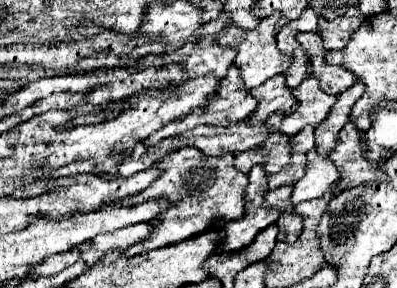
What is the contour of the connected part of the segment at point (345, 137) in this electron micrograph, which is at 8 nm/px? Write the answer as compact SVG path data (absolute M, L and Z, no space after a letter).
M347 121L347 125L343 125L339 131L339 143L329 153L331 161L335 161L335 167L339 169L339 181L333 193L357 187L361 183L377 181L381 175L377 171L377 163L367 159L367 149L361 145L361 135L363 133L359 133L351 121Z

